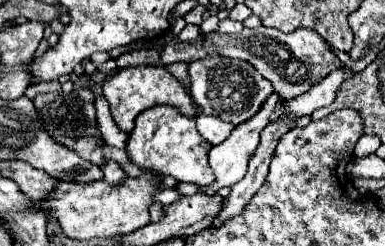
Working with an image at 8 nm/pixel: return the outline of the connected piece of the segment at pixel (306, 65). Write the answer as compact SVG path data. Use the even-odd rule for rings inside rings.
M264 25L256 29L244 27L236 35L210 35L204 41L198 39L192 45L180 41L178 43L168 41L162 49L162 63L164 65L172 65L178 61L190 63L194 59L214 55L214 51L226 57L238 57L250 61L256 67L256 71L272 83L274 91L282 95L286 101L292 101L294 97L306 93L308 89L312 89L312 85L316 85L328 73L336 71L342 65L340 59L330 51L330 45L326 45L322 37L318 37L318 33L314 33L312 29L296 29L294 33L282 33L278 29L270 29Z

